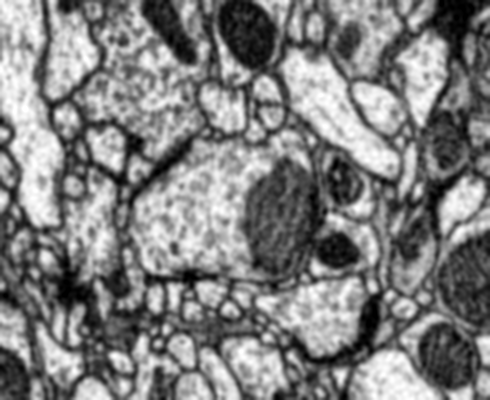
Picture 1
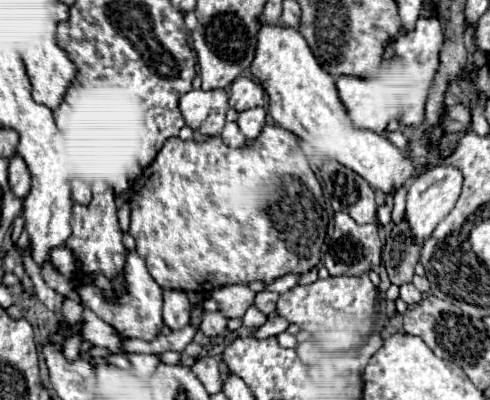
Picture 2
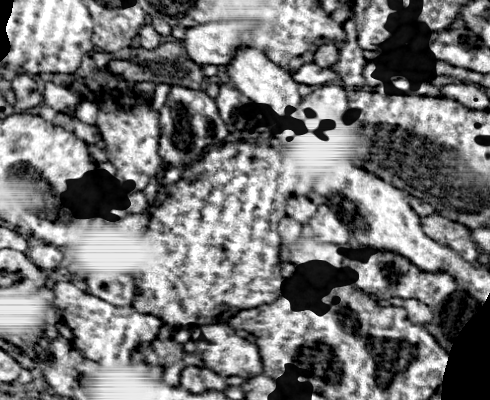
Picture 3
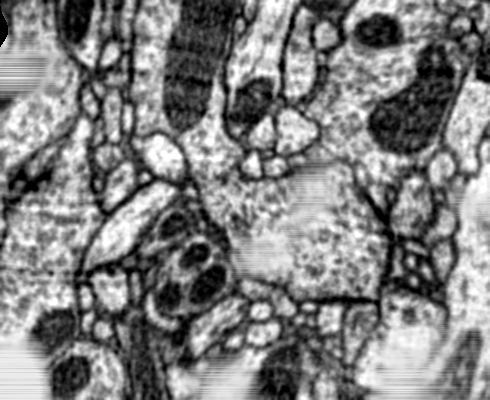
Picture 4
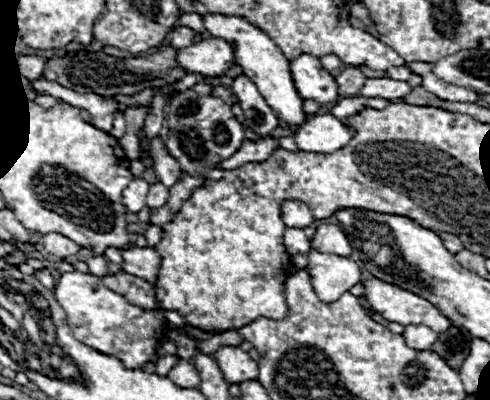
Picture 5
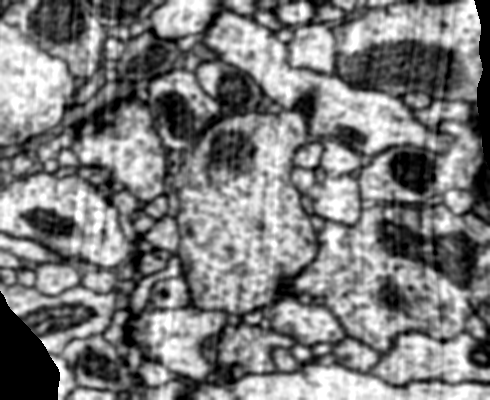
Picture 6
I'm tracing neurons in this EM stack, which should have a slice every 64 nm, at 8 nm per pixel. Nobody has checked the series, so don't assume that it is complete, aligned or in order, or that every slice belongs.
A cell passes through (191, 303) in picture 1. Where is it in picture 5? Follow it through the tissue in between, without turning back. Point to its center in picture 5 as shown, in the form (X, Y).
(144, 263)

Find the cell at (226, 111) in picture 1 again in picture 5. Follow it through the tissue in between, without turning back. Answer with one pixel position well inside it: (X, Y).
(331, 275)

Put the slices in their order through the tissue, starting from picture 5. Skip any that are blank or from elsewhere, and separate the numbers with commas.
5, 4, 3, 6, 2, 1

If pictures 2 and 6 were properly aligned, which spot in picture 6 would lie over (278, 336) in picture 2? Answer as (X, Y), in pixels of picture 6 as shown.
(112, 206)

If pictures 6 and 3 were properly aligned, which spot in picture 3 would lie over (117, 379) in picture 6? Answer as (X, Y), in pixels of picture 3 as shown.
(37, 350)

